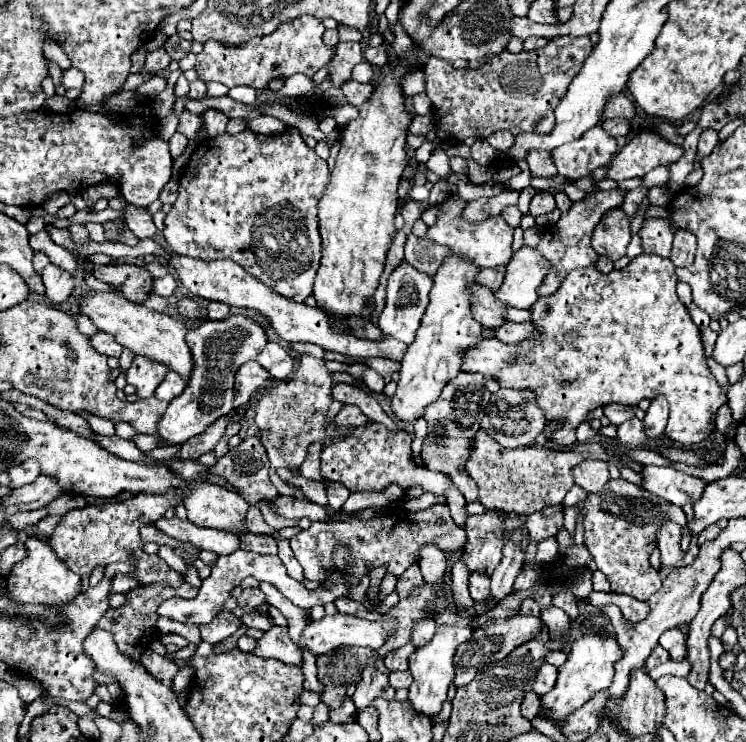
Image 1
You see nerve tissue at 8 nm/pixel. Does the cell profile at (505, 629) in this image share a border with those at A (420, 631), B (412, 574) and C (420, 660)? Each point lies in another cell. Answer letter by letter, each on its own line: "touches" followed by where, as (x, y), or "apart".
A: apart
B: apart
C: touches (454, 655)

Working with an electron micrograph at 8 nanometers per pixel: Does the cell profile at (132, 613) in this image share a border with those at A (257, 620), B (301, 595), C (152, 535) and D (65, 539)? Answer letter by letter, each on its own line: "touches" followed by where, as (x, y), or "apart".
A: apart
B: touches (172, 597)
C: apart
D: touches (164, 582)

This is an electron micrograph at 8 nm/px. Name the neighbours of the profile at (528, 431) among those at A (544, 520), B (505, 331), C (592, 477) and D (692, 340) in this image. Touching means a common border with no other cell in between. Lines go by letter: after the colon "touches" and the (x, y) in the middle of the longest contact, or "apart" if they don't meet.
A: apart
B: apart
C: apart
D: touches (533, 393)

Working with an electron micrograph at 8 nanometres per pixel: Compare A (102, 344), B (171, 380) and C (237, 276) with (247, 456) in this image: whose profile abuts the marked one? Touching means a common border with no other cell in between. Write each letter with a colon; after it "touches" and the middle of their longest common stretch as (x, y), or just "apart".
A: apart
B: apart
C: apart

